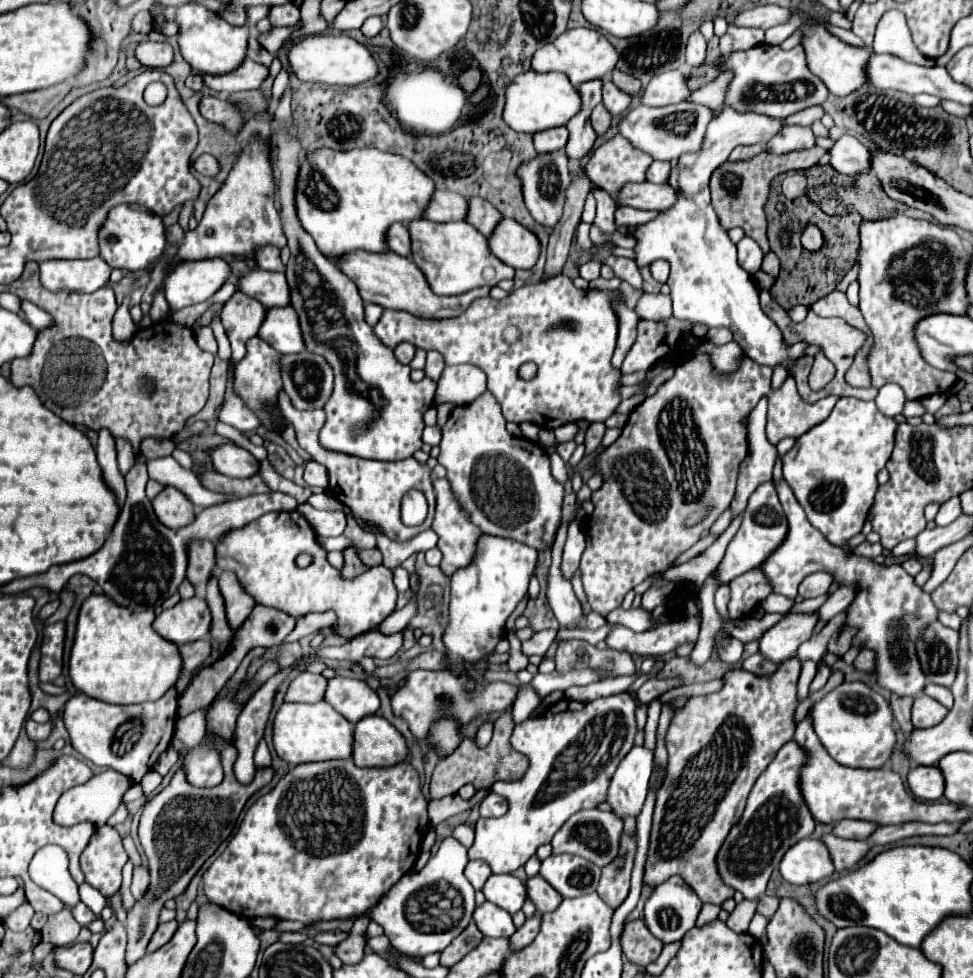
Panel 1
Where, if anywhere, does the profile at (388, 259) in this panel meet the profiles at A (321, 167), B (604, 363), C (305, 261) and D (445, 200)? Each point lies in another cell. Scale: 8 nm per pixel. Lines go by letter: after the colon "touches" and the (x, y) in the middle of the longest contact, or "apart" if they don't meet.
A: touches (361, 249)
B: touches (436, 317)
C: touches (352, 281)
D: apart

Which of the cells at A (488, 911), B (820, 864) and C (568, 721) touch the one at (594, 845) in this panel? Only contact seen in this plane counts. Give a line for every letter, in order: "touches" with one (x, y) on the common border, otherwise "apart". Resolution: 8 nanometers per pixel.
A: apart
B: apart
C: touches (571, 817)

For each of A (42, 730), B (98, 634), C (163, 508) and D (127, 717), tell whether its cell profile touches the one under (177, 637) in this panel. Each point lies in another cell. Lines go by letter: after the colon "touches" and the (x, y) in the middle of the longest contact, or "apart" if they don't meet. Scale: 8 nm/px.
A: apart
B: touches (161, 635)
C: apart
D: apart

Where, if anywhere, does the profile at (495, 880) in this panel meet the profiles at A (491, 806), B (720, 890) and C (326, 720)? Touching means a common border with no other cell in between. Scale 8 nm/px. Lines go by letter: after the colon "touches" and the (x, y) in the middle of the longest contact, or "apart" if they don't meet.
A: apart
B: apart
C: apart

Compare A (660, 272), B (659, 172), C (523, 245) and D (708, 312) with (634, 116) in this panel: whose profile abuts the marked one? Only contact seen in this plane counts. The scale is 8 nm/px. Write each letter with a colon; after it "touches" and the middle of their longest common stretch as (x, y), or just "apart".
A: apart
B: touches (661, 160)
C: apart
D: touches (700, 146)

